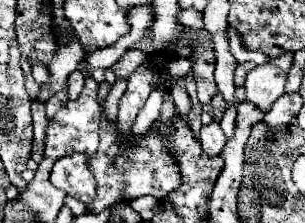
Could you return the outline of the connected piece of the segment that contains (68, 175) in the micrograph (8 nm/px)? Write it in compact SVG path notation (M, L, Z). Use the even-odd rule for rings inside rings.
M69 154L57 160L51 172L51 182L69 196L79 198L85 206L95 198L95 178L89 172L87 158L83 154Z

